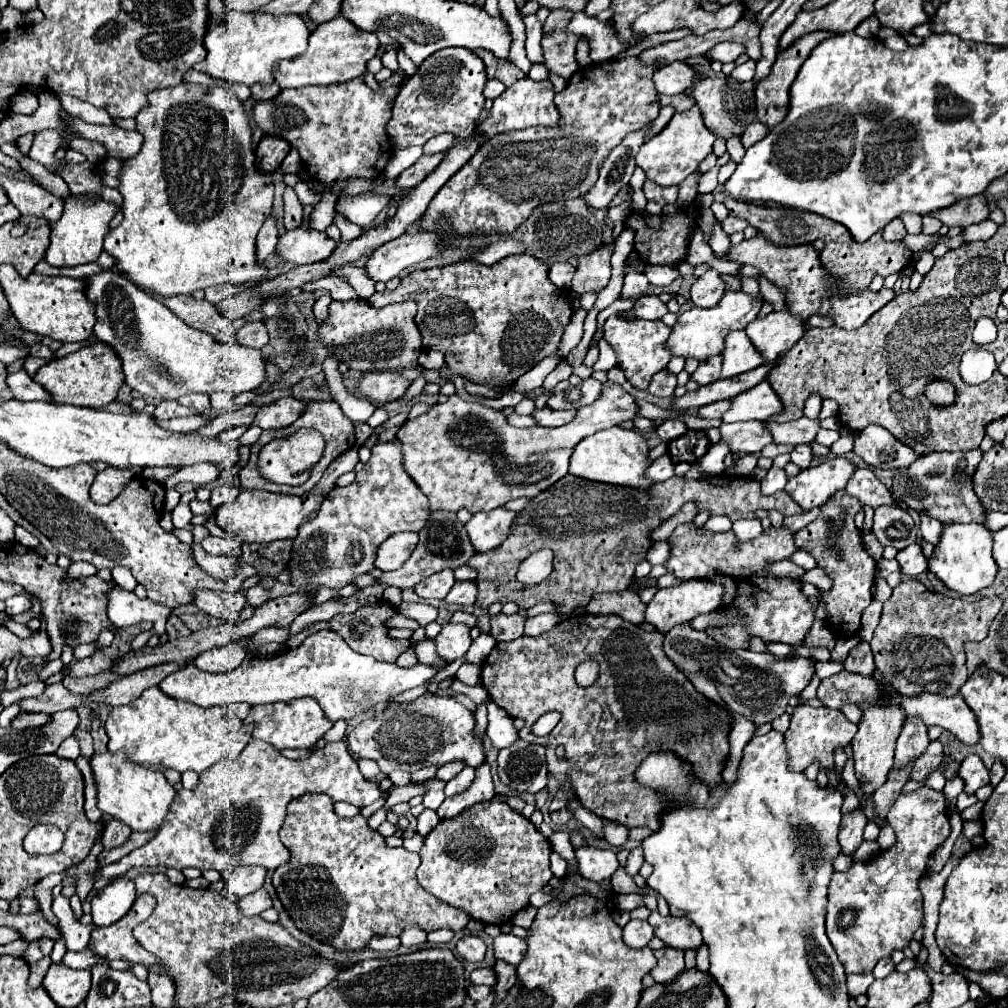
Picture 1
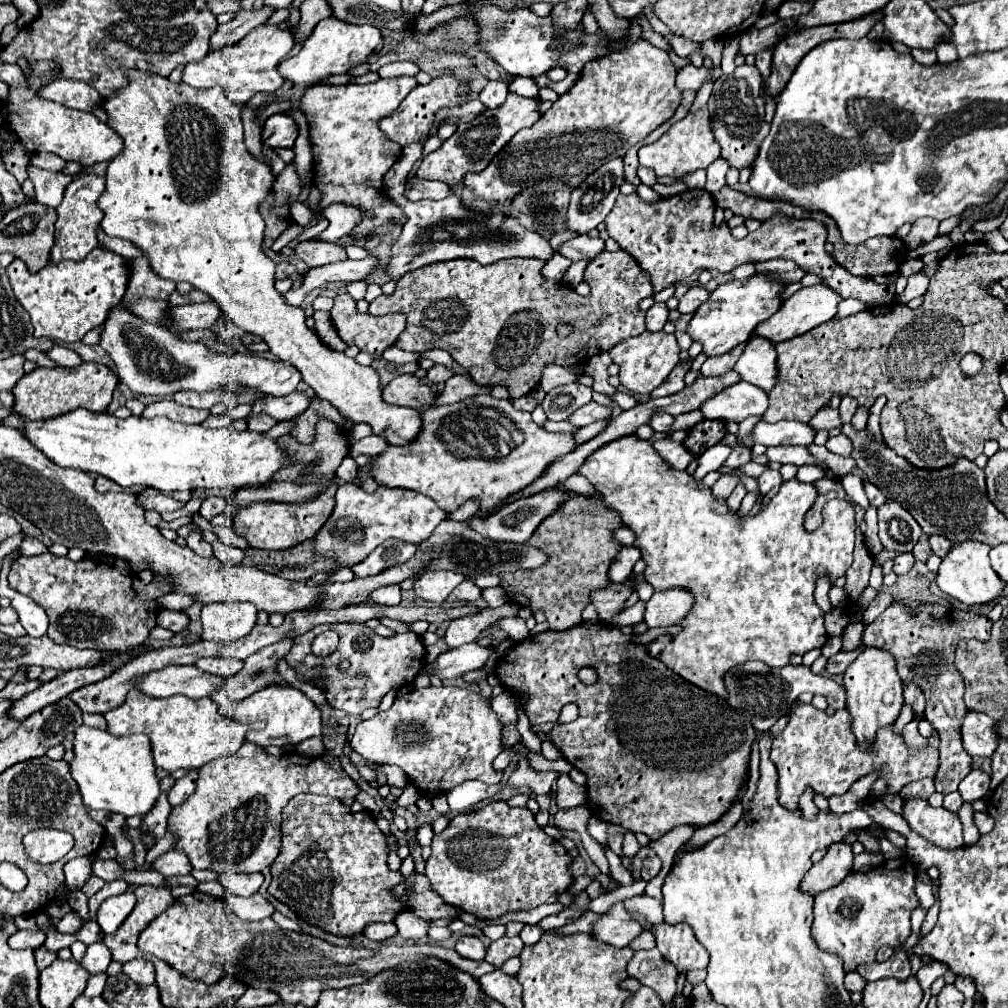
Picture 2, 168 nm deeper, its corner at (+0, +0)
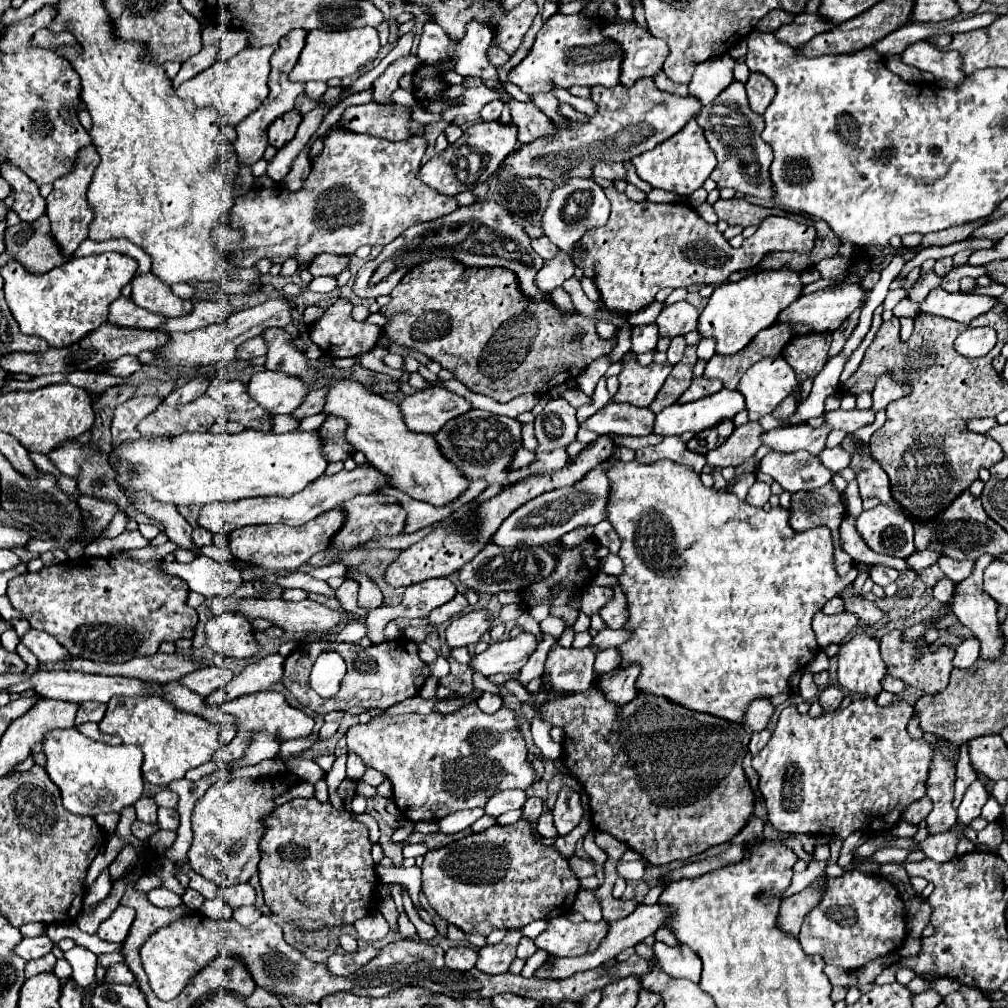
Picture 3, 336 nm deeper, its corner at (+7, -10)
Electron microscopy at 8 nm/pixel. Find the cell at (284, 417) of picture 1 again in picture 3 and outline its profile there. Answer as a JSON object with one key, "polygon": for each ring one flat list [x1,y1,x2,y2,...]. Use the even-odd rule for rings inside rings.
{"polygon":[[328,417,316,431,324,441,322,453,328,461,346,461,352,457,354,449,344,439,344,421,340,417]]}

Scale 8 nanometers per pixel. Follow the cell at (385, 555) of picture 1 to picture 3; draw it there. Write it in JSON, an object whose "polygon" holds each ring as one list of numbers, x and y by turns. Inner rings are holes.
{"polygon":[[344,579,344,583,336,589,336,599,340,601,340,605,348,613,354,613,354,615,360,615,360,617,366,615,366,611,362,611,362,608,358,605,358,581]]}

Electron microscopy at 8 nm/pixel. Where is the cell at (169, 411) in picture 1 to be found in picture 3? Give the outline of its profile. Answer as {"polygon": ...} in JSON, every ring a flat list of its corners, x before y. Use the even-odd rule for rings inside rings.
{"polygon":[[202,395,200,399,196,399,196,403,188,403,184,407,168,407,166,403,162,403,154,413,138,423,138,431,140,435,182,435,186,431,208,431,222,411,224,407,208,395]]}

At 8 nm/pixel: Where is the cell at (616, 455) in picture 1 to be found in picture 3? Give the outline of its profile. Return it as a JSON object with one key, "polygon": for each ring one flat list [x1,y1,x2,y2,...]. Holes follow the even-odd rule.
{"polygon":[[616,457,608,459,606,477,610,481,610,495,606,503,606,519,612,523,614,531,618,533,622,547,620,547,620,559,624,561,624,575,620,575,622,591,626,593,628,607,630,607,630,619,626,623,626,629,636,631,632,639,622,643,618,649,622,653,622,667,630,663,640,663,642,673,636,681,638,691,650,691,656,695,664,695,676,703,682,703,688,709,712,713,716,717,728,719,728,721,742,721,744,707,756,699,756,697,770,697,774,705,784,703,792,691,788,687,788,677,796,671,802,671,820,651,816,643,816,633,812,631,812,617,818,609,824,607,826,601,830,601,838,591,842,591,850,581,856,579,856,571,850,571,846,577,840,577,834,569,834,547,832,533,828,527,814,527,802,533,792,531,788,525,790,511,784,507,772,507,770,511,756,509,748,503,742,503,736,499,734,493,718,493,716,489,708,489,702,485,700,475,694,473,688,467,680,467,672,463,670,459,660,459,654,463,640,463,640,461,620,461]]}

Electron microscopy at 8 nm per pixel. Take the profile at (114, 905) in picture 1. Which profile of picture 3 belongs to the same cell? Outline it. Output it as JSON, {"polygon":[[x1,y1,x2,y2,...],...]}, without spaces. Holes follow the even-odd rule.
{"polygon":[[120,905,106,921,100,923,96,935,102,941,114,941,114,943,122,943,128,935,128,929,134,921,134,909,128,909,124,905]]}

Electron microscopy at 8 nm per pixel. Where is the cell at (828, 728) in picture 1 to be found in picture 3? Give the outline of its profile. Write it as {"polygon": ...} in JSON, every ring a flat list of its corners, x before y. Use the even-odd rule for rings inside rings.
{"polygon":[[854,699,846,709,842,709,840,713,824,713,816,719,812,719,810,715,800,715,796,711,796,705,788,705,782,713,780,719,776,723,776,729,770,737,770,743,752,759,752,767,756,769,756,773,760,775,760,791,764,795,766,801,766,809,768,809,768,819,770,823,778,829,778,831,786,831,786,833,812,833,812,835,840,835,840,837,848,837,854,831,864,831,864,833,880,833,884,829,892,829,898,821,900,815,904,811,904,807,908,803,914,803,916,799,926,795,926,779,928,779,928,769,930,769,930,759,932,759,932,745,928,745,924,739,912,739,906,731,906,725,912,717,912,705,908,705,906,701,898,699,894,701,890,707,880,707,876,705,876,701,868,703,866,699],[792,775,794,781,788,781,786,777]]}

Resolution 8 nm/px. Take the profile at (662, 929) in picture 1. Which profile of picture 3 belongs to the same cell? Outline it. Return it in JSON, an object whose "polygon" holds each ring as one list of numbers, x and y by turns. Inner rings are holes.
{"polygon":[[656,941,654,943,654,955,656,955,658,967,666,975,670,975,674,979,684,977,684,979,690,979,694,983,700,981,702,963,700,963,700,957,690,947,684,947,684,945,670,947,666,943]]}

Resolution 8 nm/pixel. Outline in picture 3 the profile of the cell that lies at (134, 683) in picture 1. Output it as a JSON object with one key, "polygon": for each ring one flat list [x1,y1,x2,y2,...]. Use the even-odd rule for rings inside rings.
{"polygon":[[86,701,78,705,78,713,76,713,76,723,84,723,84,721,94,721,98,723,106,713,106,705,104,703,94,703,94,701]]}

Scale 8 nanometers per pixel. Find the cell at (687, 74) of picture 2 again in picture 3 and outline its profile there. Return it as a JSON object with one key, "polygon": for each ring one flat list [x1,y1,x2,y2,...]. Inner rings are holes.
{"polygon":[[728,53,698,63,690,81,690,95,702,105,712,103,734,81,734,65,736,61]]}

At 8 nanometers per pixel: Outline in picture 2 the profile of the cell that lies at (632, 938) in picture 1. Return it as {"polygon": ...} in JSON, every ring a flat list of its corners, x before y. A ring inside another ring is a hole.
{"polygon":[[621,901,611,905,607,913,603,913,591,927,591,937,597,941,607,941,607,945,627,947,631,939,641,933,641,925,631,919,631,915,621,907]]}

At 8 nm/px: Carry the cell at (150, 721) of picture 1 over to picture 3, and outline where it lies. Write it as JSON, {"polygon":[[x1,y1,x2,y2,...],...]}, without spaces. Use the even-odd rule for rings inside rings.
{"polygon":[[162,697,110,699,108,711,104,719,98,723,98,727,102,733,122,737,122,743,138,745,144,753,144,765,142,765,144,779,152,785,162,787,166,787,174,779,182,779,188,769,194,769,210,761,214,753,222,747,220,727,216,723,210,723,200,715,180,711]]}

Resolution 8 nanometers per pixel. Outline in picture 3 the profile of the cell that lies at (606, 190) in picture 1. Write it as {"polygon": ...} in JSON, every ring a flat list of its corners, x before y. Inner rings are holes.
{"polygon":[[570,179,562,187,554,187,552,199,544,213,542,229,554,245,572,255,574,243,580,241,586,231,606,225,608,215,610,215,610,201,606,199,604,189,594,179]]}

